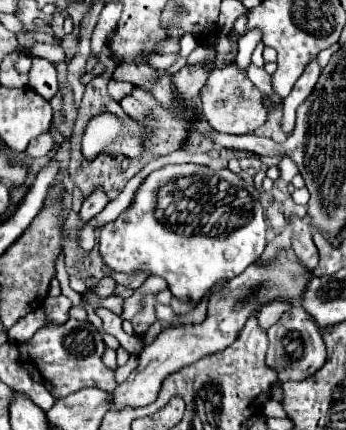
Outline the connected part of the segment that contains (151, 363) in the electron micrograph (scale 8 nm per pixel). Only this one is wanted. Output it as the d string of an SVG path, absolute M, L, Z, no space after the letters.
M280 251L278 257L268 265L260 265L260 263L250 265L250 269L246 269L246 273L234 277L230 283L226 283L224 289L214 291L210 295L208 317L204 323L192 325L192 327L190 325L166 327L154 339L152 345L144 347L144 351L138 355L140 363L138 363L136 371L132 371L130 377L110 393L112 395L110 411L118 411L124 407L150 405L158 397L160 385L170 373L232 345L236 341L236 337L240 335L240 331L244 329L246 321L252 315L256 315L262 305L272 303L276 299L286 301L290 305L302 305L302 291L306 291L310 277L312 277L312 271L308 267L304 267L294 253L288 253L288 251Z

